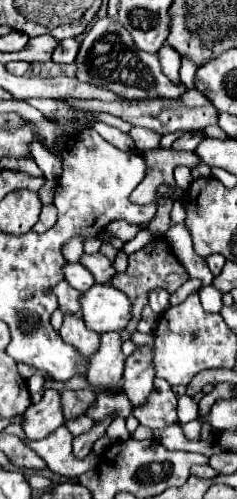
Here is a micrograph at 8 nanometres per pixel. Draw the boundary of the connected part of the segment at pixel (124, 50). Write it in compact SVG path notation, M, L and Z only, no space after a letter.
M110 17L98 19L90 31L84 35L78 57L76 57L76 77L84 83L92 83L100 89L112 91L120 97L130 99L144 99L144 97L180 97L186 87L174 85L160 69L158 55L146 53L134 45L134 39L130 39L130 33L118 25L118 21Z

